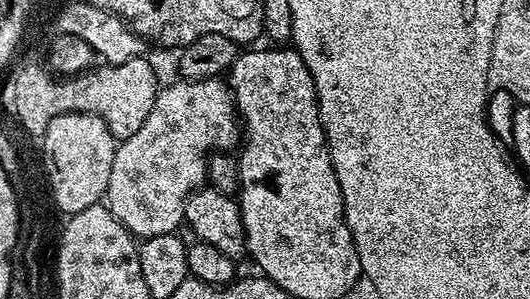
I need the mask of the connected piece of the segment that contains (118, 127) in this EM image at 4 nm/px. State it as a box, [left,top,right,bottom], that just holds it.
[16,57,161,141]

